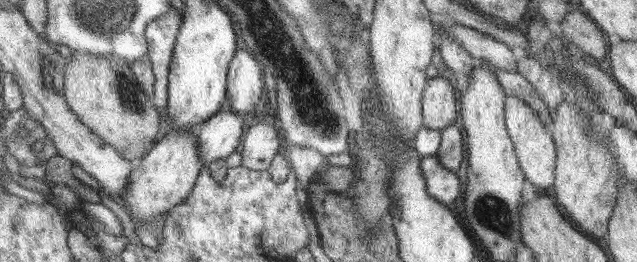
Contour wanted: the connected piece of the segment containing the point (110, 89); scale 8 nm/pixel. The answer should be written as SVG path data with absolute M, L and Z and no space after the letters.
M75 53L61 71L65 81L63 99L81 121L95 131L103 141L111 143L135 167L145 161L145 155L155 147L153 143L161 131L161 111L145 85L135 77L133 63L117 55L83 55Z

